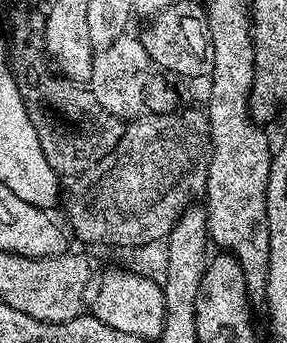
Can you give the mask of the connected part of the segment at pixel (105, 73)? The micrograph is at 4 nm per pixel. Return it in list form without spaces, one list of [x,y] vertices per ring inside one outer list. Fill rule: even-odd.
[[[126,32],[115,40],[113,46],[96,51],[93,67],[87,79],[87,89],[93,101],[107,112],[122,120],[132,120],[142,113],[145,105],[145,89],[151,81],[151,63],[147,48],[143,48],[140,37]]]

